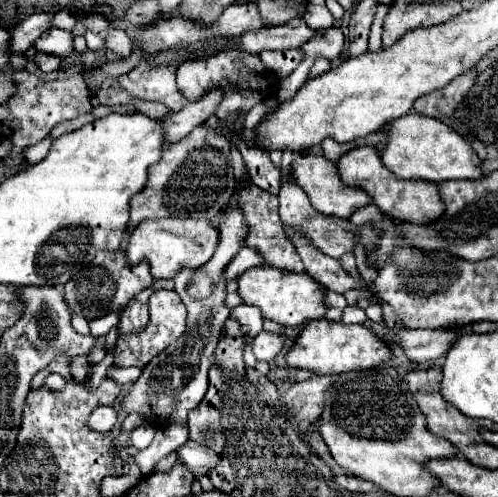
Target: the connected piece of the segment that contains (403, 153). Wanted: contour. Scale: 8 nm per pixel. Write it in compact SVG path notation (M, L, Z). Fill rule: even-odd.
M409 113L399 117L395 123L383 127L387 131L389 143L381 151L383 163L401 179L421 179L421 181L451 181L451 179L481 179L481 159L471 149L471 145L457 135L451 127L441 123L439 119L423 117L419 113Z

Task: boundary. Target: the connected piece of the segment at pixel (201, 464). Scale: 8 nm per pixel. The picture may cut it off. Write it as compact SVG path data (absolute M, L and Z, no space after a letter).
M191 439L177 451L177 455L179 455L179 463L185 465L193 473L195 479L209 475L211 469L215 469L215 465L217 465L215 451L205 445L199 445Z

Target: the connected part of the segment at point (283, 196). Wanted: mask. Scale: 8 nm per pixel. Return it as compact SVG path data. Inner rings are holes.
M285 149L282 152L283 179L281 179L281 191L279 191L279 215L281 215L281 221L283 221L285 227L295 229L295 233L307 237L309 243L315 245L315 249L319 249L321 253L339 259L343 253L353 251L353 233L345 231L343 227L333 223L323 213L315 213L315 209L311 209L311 201L307 201L307 193L303 193L303 189L299 189L299 185L291 181L290 165L292 160L293 152Z

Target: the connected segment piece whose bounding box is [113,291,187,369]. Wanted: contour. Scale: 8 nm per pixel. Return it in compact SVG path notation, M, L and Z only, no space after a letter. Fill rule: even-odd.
M157 291L149 299L149 325L139 335L119 335L115 351L113 351L113 365L115 367L139 367L143 369L153 357L157 357L167 345L171 345L175 339L179 339L185 331L185 317L187 309L181 303L179 295L175 291Z

